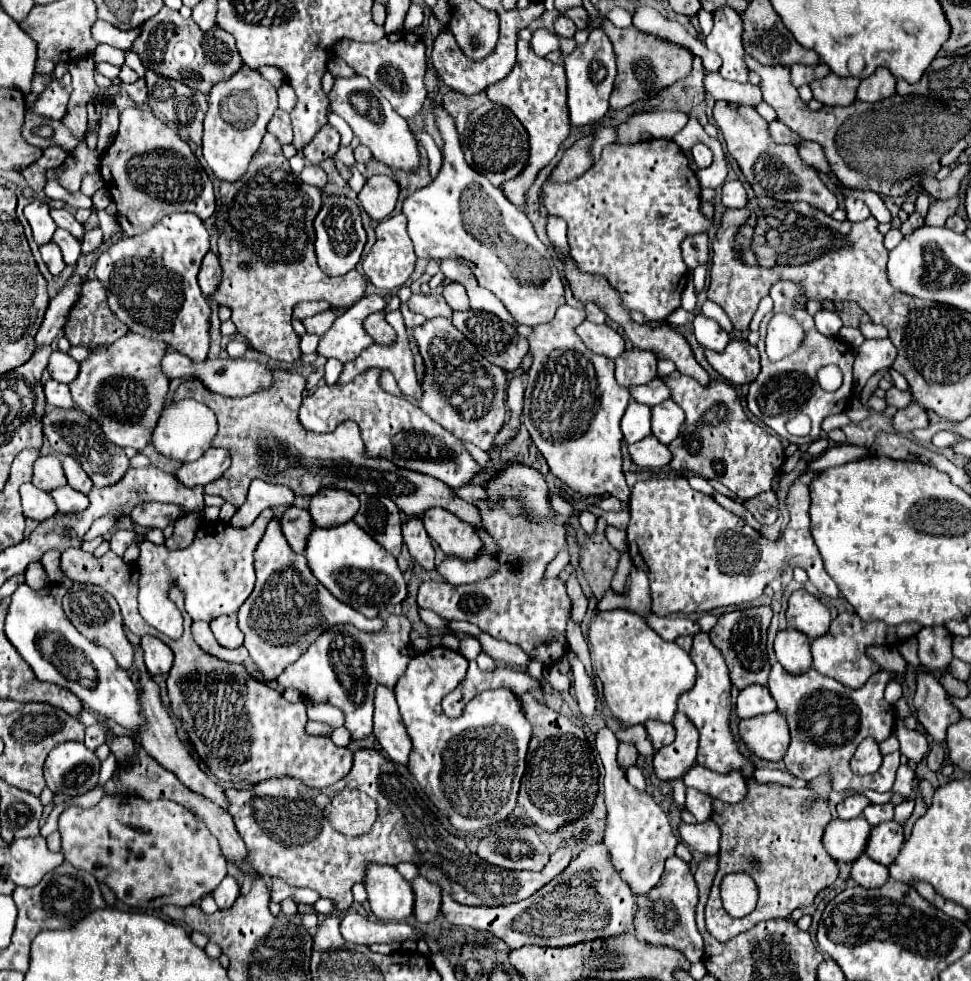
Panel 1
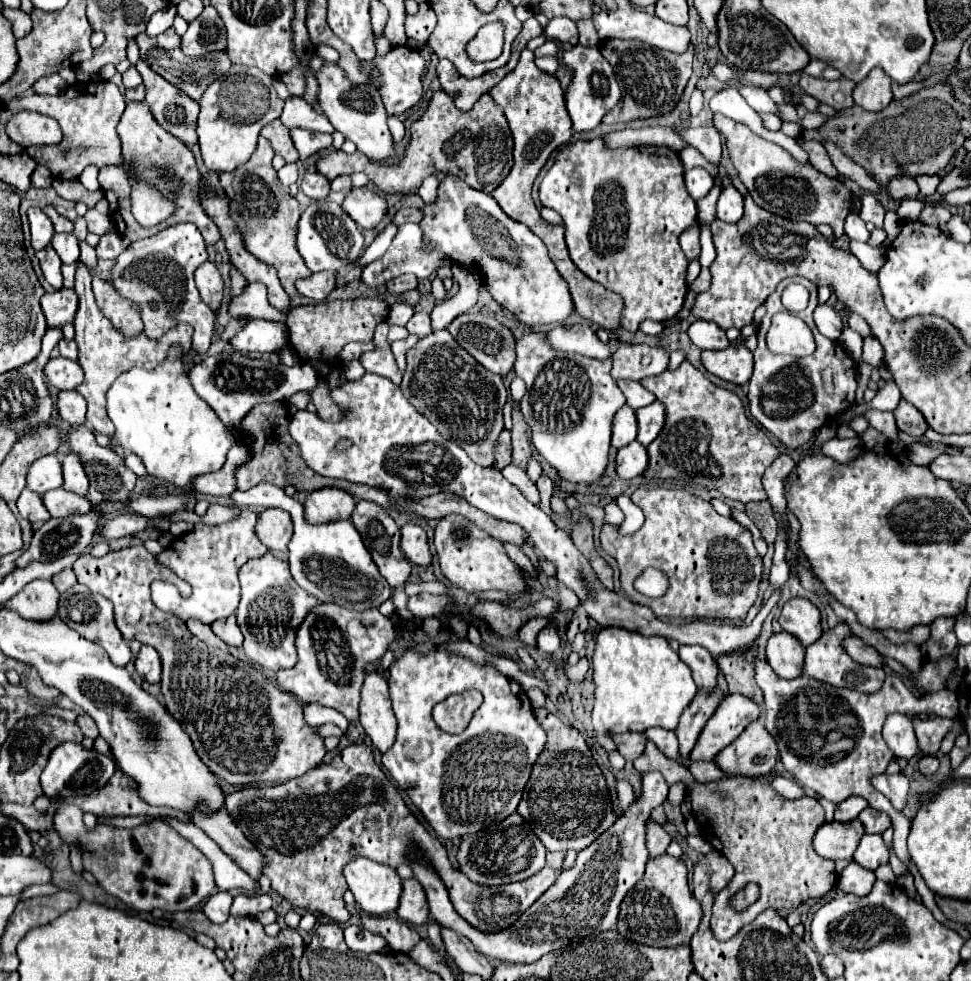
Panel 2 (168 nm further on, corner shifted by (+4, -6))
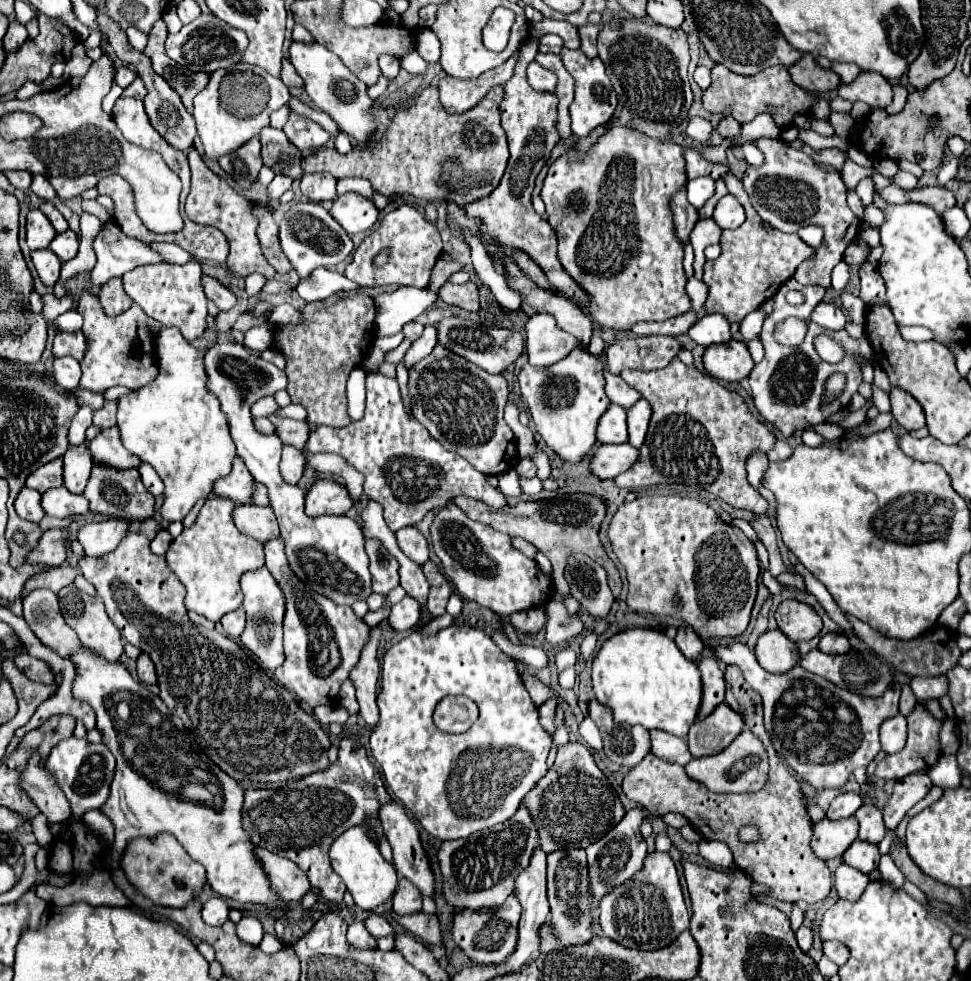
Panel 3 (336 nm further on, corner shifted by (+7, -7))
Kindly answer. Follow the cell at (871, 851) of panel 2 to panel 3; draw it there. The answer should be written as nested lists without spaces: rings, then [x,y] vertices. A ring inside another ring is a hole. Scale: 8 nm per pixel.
[[[856,839],[852,843],[852,847],[846,849],[846,853],[842,857],[844,857],[844,863],[848,863],[850,867],[854,867],[854,869],[858,869],[862,873],[870,873],[870,871],[874,871],[878,867],[880,851],[878,851],[878,845]]]

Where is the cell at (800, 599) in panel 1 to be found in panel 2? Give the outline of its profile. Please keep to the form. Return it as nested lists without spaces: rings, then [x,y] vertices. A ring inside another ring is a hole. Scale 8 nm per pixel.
[[[791,598],[781,610],[779,624],[785,632],[799,638],[803,646],[813,644],[821,636],[819,610],[807,598]]]

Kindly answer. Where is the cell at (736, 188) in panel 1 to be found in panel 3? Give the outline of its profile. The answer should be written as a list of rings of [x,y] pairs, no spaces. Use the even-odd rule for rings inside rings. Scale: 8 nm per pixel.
[[[724,195],[714,209],[714,221],[722,229],[736,229],[744,223],[744,207],[732,195]]]

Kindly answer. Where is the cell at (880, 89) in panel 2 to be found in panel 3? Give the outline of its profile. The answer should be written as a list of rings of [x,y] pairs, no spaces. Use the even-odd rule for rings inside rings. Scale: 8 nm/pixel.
[[[860,73],[850,85],[840,85],[838,95],[848,101],[864,101],[870,107],[888,107],[892,85],[878,73]]]

